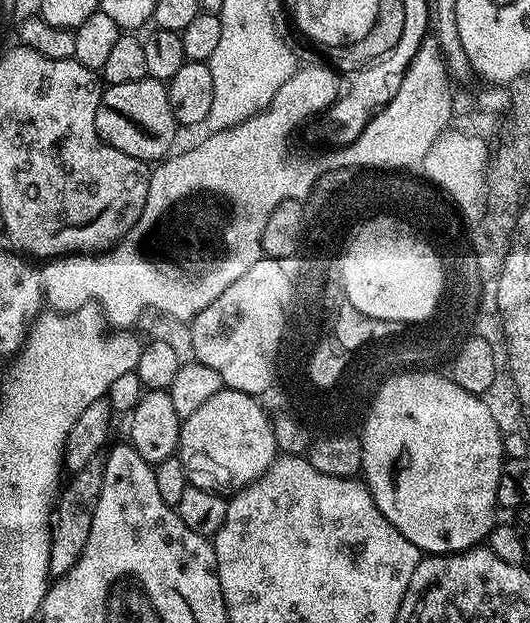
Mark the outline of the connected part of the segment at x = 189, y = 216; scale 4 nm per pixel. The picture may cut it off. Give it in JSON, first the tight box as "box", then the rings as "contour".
{"box":[39,67,339,326],"contour":[[[298,67],[297,73],[291,78],[287,78],[287,82],[283,82],[283,86],[279,86],[275,98],[269,103],[269,107],[264,112],[260,112],[258,116],[252,116],[249,120],[244,120],[239,126],[231,126],[222,132],[210,131],[209,137],[203,143],[203,146],[198,146],[195,150],[188,151],[187,154],[180,154],[178,157],[170,155],[168,158],[162,159],[152,169],[151,183],[147,190],[147,202],[145,203],[143,214],[135,222],[132,230],[120,237],[116,246],[100,254],[70,254],[50,259],[48,262],[42,263],[45,265],[40,265],[39,271],[44,303],[48,307],[50,304],[53,307],[50,309],[54,313],[73,314],[78,311],[76,308],[81,308],[84,304],[91,303],[92,300],[98,300],[101,303],[102,310],[109,315],[110,322],[117,324],[113,326],[129,326],[125,324],[133,324],[139,320],[141,315],[138,309],[141,307],[143,300],[157,300],[157,305],[165,309],[166,316],[178,316],[186,322],[192,321],[193,317],[198,316],[208,304],[215,302],[215,298],[219,298],[219,294],[223,294],[223,290],[227,290],[227,286],[231,286],[231,282],[235,282],[235,278],[240,278],[246,272],[248,262],[251,262],[252,255],[257,252],[257,237],[260,236],[269,208],[276,204],[277,200],[282,196],[305,192],[306,188],[318,179],[317,168],[314,165],[309,165],[305,160],[297,161],[289,153],[289,138],[292,136],[293,131],[300,126],[301,120],[307,119],[312,112],[315,112],[314,114],[325,112],[333,101],[337,99],[338,95],[339,76],[336,76],[331,69]]]}

